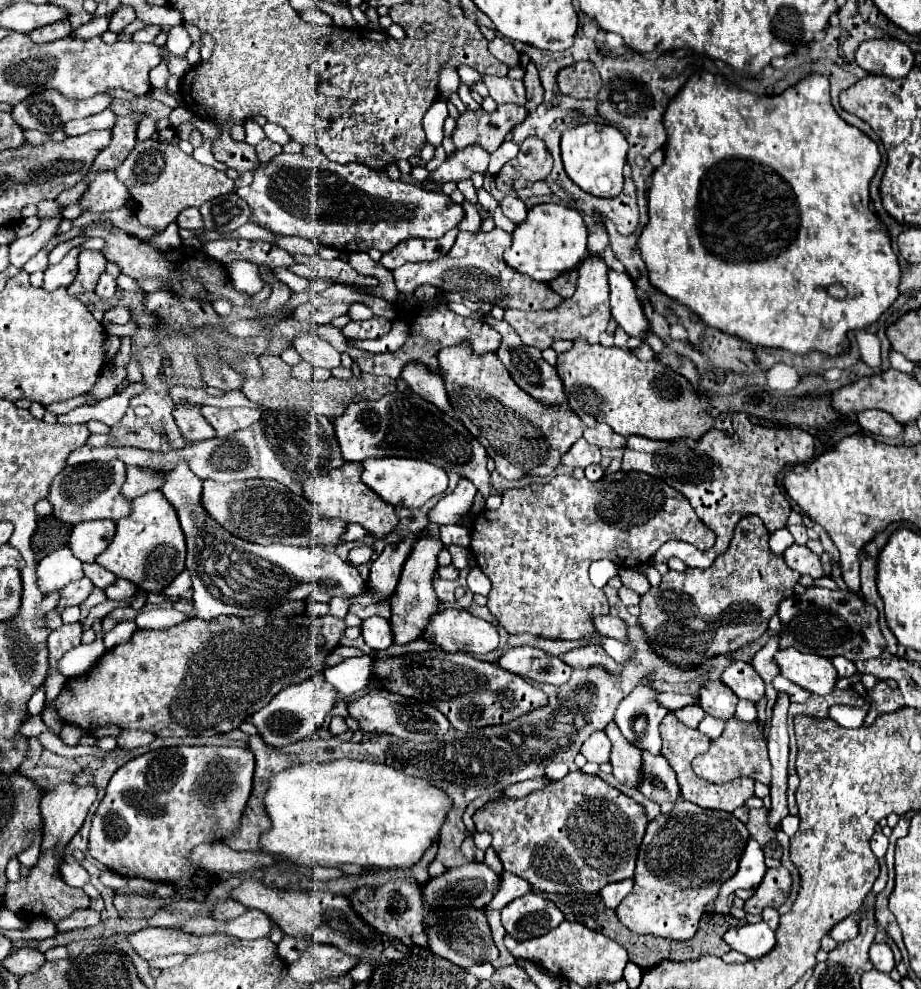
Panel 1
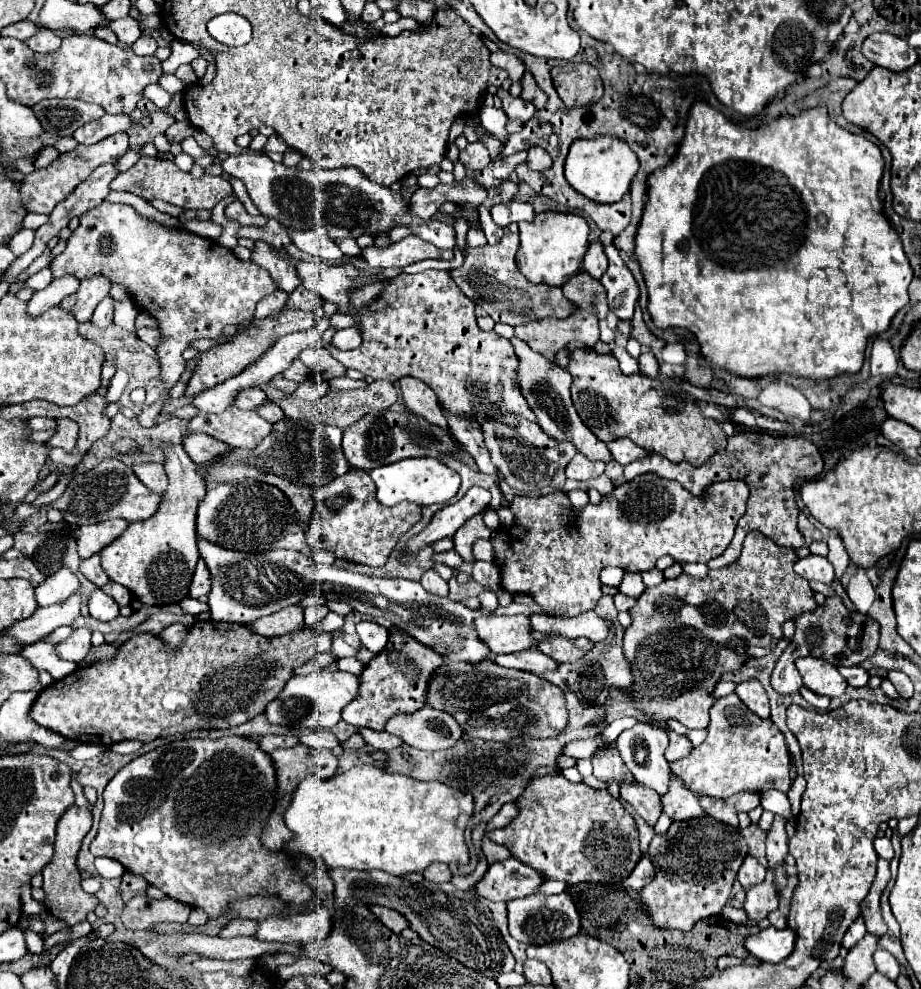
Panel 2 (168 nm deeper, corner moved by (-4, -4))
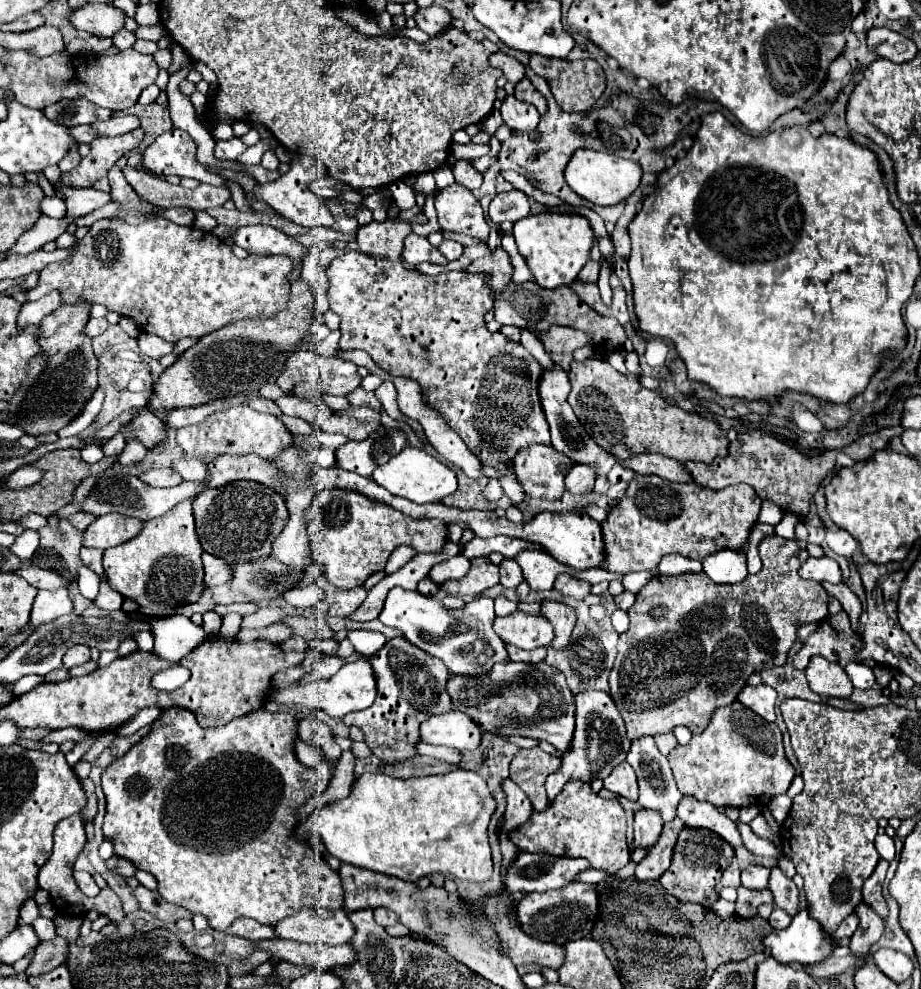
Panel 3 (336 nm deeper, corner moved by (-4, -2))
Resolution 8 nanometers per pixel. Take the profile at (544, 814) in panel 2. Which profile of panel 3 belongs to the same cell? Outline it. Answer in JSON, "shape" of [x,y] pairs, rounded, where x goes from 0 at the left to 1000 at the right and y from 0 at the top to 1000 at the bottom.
{"shape":[[[618,790],[594,820],[579,822],[577,830],[564,836],[555,846],[566,860],[596,862],[603,867],[635,867],[644,879],[670,883],[683,873],[679,836],[679,820],[670,808],[653,808],[640,792]]]}

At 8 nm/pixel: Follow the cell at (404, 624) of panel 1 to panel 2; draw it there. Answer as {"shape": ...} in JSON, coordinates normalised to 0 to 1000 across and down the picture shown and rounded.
{"shape":[[[427,636],[427,644],[420,650],[418,660],[431,658],[438,666],[438,670],[429,670],[429,664],[407,664],[392,680],[392,693],[390,693],[390,705],[381,709],[372,717],[372,727],[385,735],[403,735],[407,739],[416,739],[418,729],[427,721],[448,721],[461,715],[461,697],[468,680],[483,670],[483,666],[472,660],[470,656],[464,656],[464,652],[455,652],[451,644],[442,644],[433,636]]]}

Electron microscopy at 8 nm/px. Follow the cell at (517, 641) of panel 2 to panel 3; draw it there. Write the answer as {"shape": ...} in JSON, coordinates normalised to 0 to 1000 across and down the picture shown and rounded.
{"shape":[[[559,618],[550,624],[540,624],[535,630],[535,638],[555,652],[561,652],[566,656],[581,656],[581,654],[594,654],[603,640],[594,624],[590,622],[574,622],[568,618]]]}

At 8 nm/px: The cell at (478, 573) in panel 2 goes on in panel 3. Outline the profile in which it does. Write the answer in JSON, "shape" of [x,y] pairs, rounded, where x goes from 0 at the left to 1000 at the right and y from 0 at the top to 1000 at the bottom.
{"shape":[[[516,563],[511,565],[511,575],[505,583],[485,585],[483,589],[477,592],[477,596],[496,604],[503,604],[503,602],[516,604],[540,589],[542,589],[542,573],[535,571],[531,563]]]}

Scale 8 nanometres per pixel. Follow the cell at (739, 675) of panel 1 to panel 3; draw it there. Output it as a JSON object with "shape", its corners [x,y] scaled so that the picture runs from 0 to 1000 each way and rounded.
{"shape":[[[811,693],[802,705],[800,705],[811,717],[820,719],[822,723],[826,723],[831,729],[841,729],[841,707],[844,707],[844,701],[839,695],[835,693],[824,693],[824,695],[815,695]]]}

